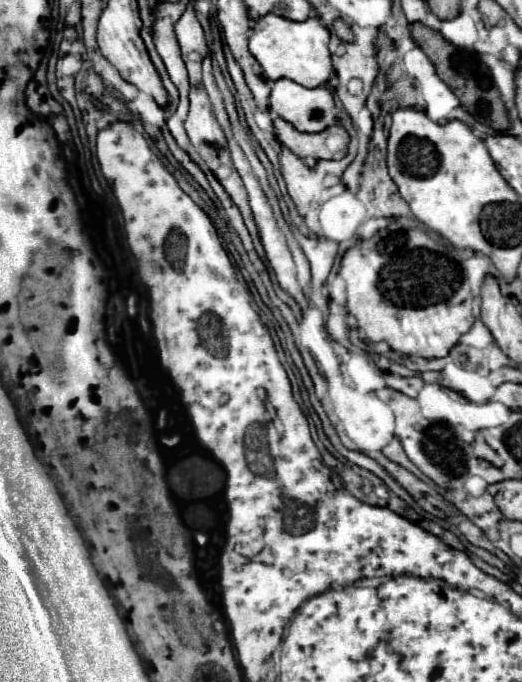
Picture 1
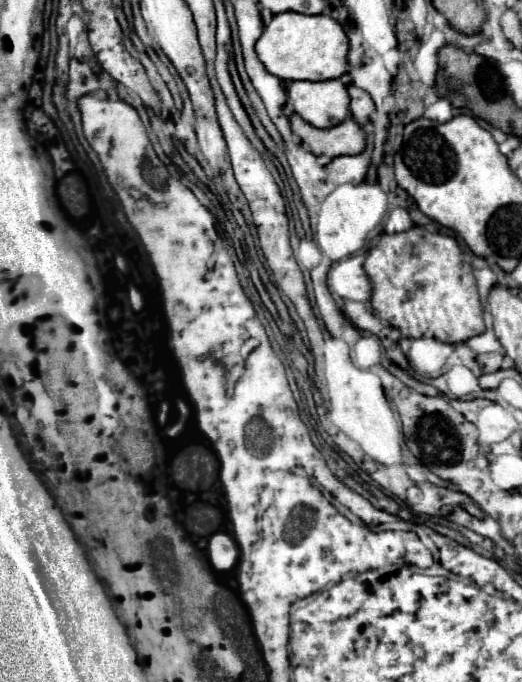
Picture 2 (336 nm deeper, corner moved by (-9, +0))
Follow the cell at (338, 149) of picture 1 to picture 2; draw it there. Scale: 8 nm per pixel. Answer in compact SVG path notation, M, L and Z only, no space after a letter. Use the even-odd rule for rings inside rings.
M290 116L292 132L316 154L316 156L344 156L344 154L360 154L366 146L366 136L362 128L352 120L346 118L340 126L320 130L312 124L304 122L300 116Z

